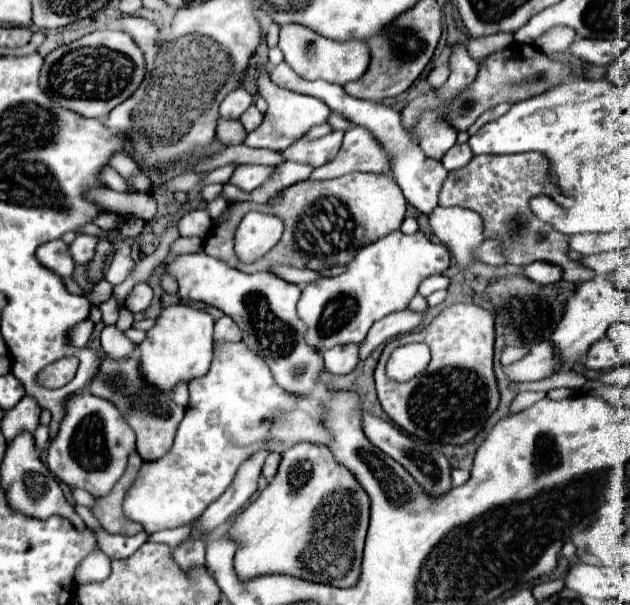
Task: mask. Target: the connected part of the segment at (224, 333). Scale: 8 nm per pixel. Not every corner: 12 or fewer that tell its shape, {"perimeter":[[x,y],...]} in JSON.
{"perimeter":[[229,316],[215,322],[215,342],[239,342],[241,330]]}

